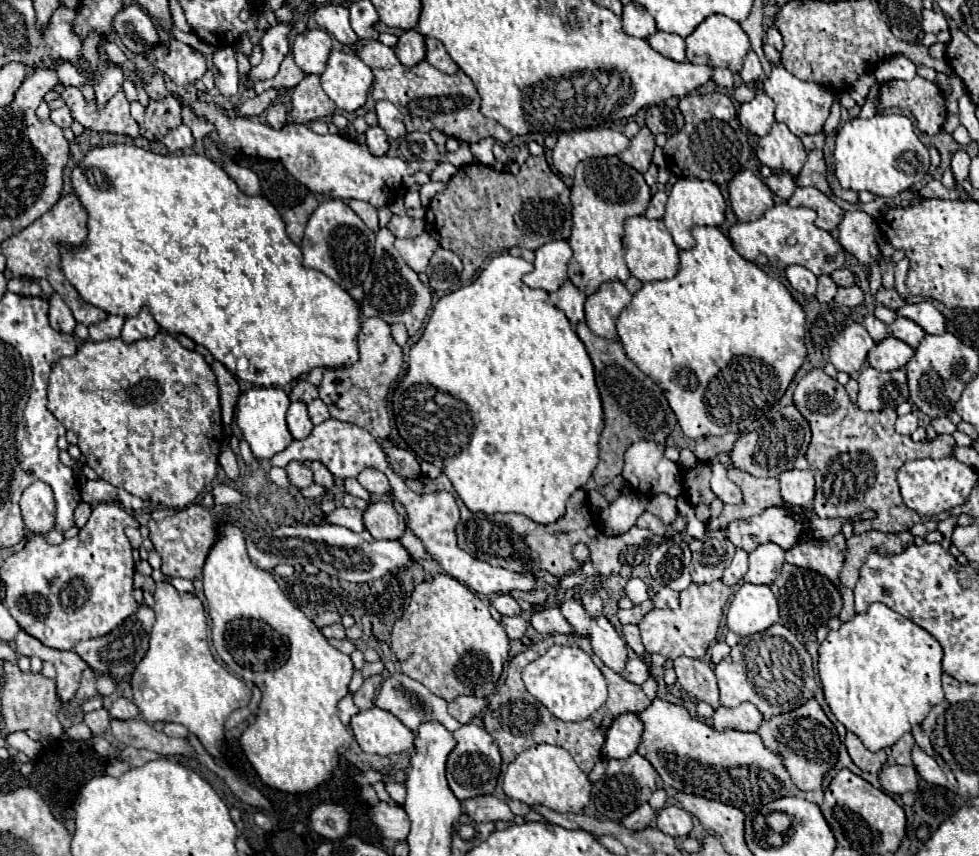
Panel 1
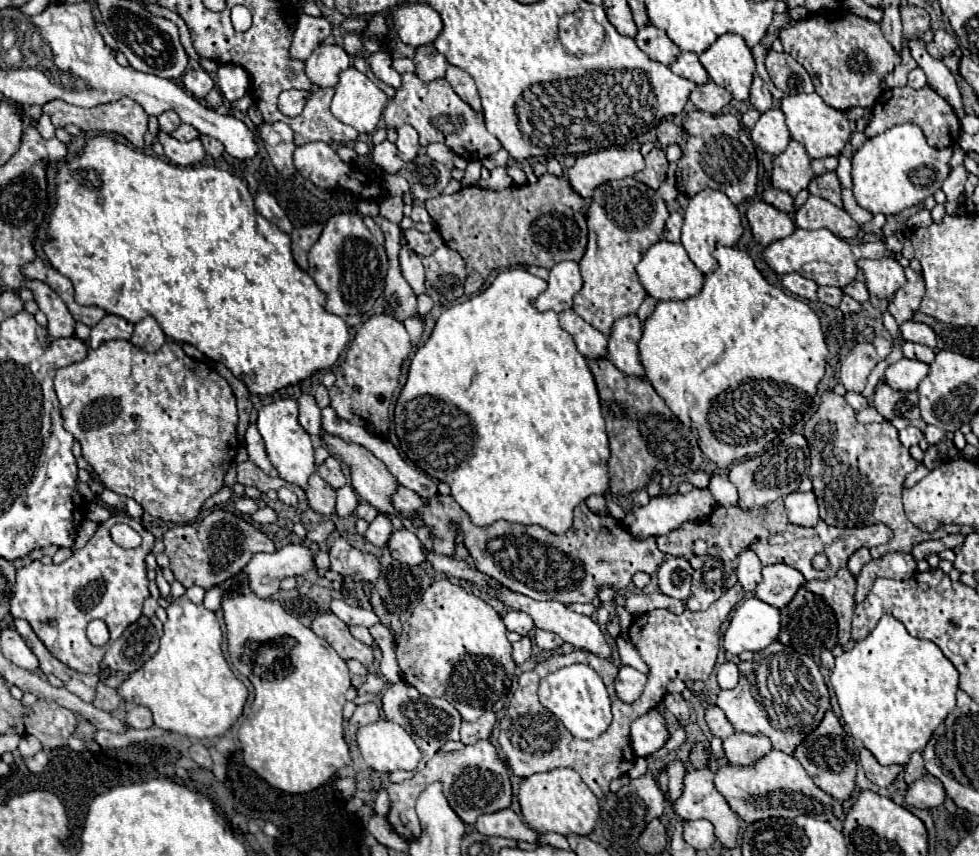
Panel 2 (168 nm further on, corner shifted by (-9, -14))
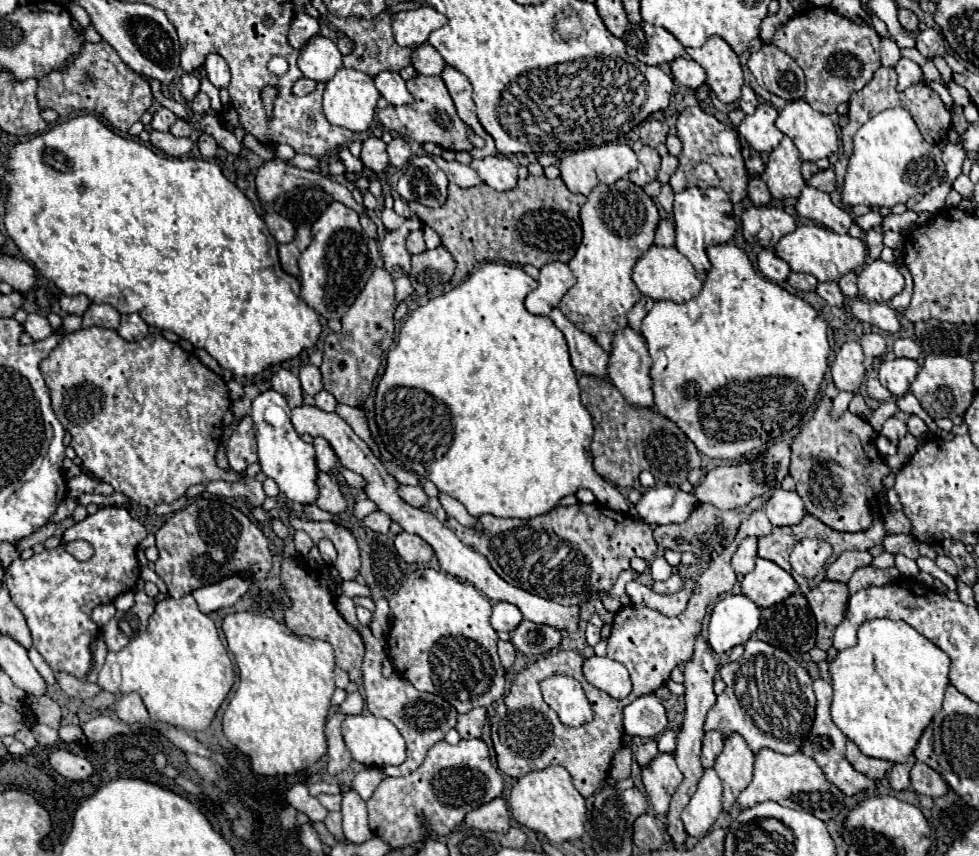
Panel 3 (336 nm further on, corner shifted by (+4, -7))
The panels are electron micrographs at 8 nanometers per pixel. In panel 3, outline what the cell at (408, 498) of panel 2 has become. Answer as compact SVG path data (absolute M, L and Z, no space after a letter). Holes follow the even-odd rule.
M400 485L398 487L398 495L410 503L412 507L426 507L428 503L428 495L424 493L422 487L410 487L410 485Z

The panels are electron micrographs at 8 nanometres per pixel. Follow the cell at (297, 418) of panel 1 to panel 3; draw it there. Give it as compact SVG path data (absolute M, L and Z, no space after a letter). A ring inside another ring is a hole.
M278 369L272 373L270 381L272 381L272 389L286 397L290 409L302 405L302 387L300 387L300 379L294 373L290 373L288 369Z

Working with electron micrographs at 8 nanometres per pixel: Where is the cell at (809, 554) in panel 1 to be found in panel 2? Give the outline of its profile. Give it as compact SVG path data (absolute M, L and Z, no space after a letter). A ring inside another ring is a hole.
M843 566L833 578L809 580L805 582L805 588L813 594L823 596L825 602L833 608L839 626L839 644L845 646L851 640L851 620L855 610L855 576L849 572L847 566Z

